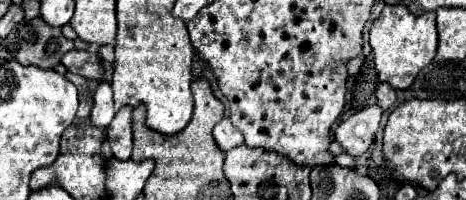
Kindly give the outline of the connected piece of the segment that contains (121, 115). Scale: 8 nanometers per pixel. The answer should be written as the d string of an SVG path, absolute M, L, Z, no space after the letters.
M125 105L123 109L117 111L113 121L107 127L107 141L113 149L113 155L119 161L131 159L131 149L133 149L133 137L131 137L131 107Z

